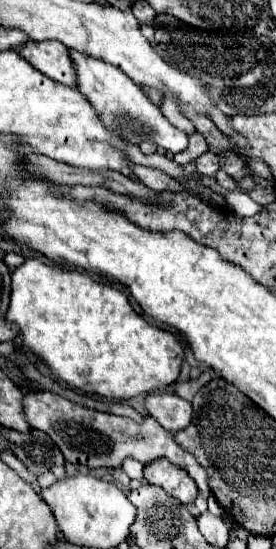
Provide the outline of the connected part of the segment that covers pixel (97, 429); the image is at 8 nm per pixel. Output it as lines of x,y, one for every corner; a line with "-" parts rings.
29,391
23,399
27,421
33,429
45,431
55,445
61,449
65,461
79,463
87,467
105,467
117,469
125,459
137,459
143,465
149,465
157,459
169,459
179,469
185,469
189,477
197,483
199,493
209,499
211,489
207,483
207,471
195,463
195,457
189,451
183,451
175,437
163,429
151,415
143,415
143,421
133,421
129,417
119,417
111,413
101,413
95,409
87,409
79,403
63,399
61,395
49,391

